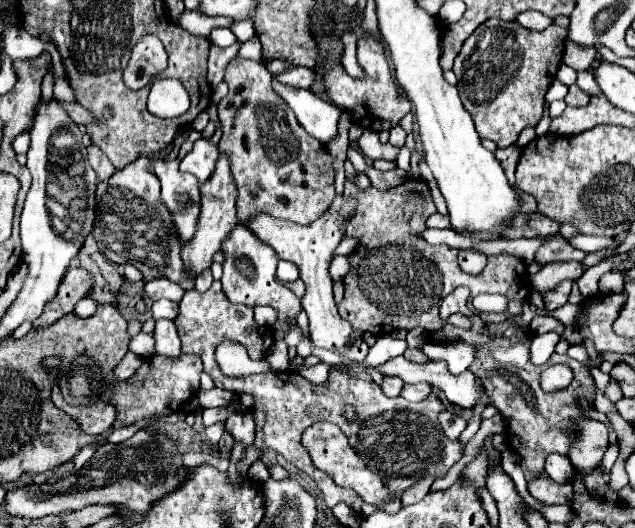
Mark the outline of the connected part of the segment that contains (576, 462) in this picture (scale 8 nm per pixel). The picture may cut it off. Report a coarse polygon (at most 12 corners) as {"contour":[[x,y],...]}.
{"contour":[[581,418],[569,450],[577,472],[589,474],[607,450],[607,426]]}

